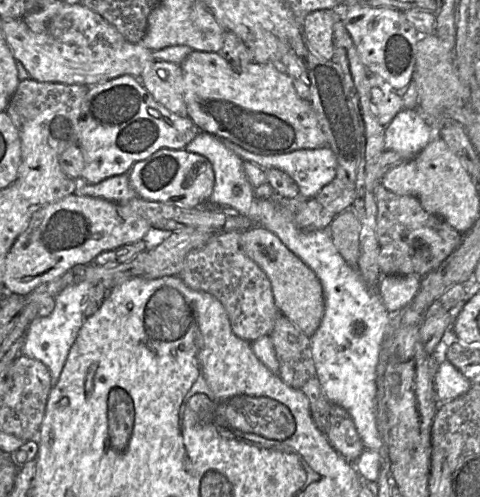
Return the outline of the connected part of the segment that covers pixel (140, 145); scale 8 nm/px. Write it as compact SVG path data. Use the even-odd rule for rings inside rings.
M122 75L89 87L81 104L78 144L85 167L80 181L100 183L125 174L132 166L162 148L184 149L200 132L187 116L180 116L159 104L141 81Z

